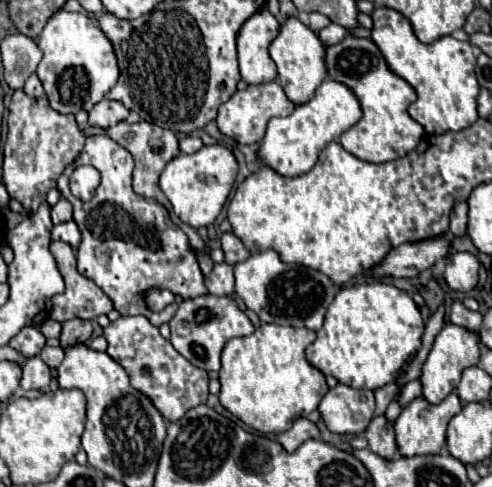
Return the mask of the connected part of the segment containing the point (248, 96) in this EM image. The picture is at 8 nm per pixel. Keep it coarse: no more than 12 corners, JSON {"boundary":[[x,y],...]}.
{"boundary":[[277,81],[249,85],[219,107],[221,133],[251,145],[295,105]]}

